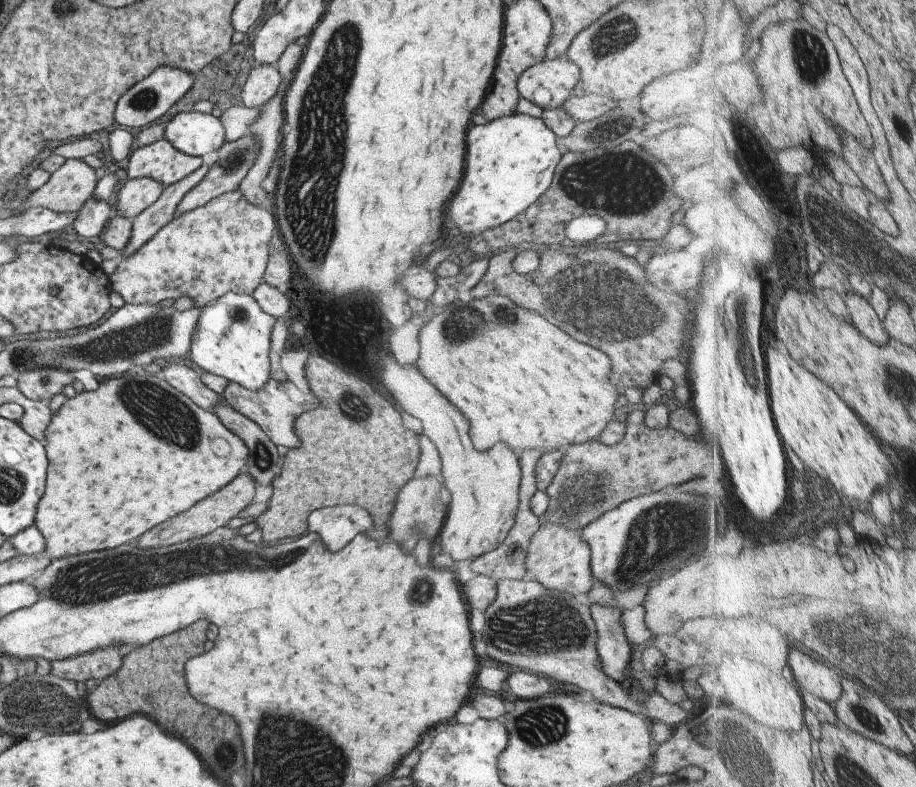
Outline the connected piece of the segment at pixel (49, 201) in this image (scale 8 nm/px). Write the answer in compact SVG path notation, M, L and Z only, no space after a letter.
M69 158L58 170L50 174L48 182L44 186L30 192L28 198L19 204L18 208L42 207L58 212L58 214L70 214L78 212L97 188L98 176L95 168L92 168L81 159Z

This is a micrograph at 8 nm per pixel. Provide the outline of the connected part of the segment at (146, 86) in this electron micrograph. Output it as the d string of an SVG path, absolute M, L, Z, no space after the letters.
M158 66L144 80L137 82L122 94L114 111L115 122L118 122L120 126L126 126L126 128L148 127L158 120L160 116L164 116L192 88L195 79L194 74L184 72L180 68Z

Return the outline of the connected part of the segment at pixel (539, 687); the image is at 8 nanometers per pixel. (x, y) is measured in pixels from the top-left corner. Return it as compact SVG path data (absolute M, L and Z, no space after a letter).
M524 669L509 670L510 676L506 680L506 686L510 688L515 697L520 700L534 700L542 694L550 692L550 683L546 677Z

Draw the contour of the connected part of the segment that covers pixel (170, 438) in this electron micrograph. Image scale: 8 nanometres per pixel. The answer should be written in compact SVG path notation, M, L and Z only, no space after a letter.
M146 372L125 373L120 378L108 378L99 384L99 388L94 391L84 391L73 398L69 398L59 408L58 414L52 417L45 432L46 442L45 451L48 459L47 478L44 494L39 500L36 510L36 520L34 524L38 527L40 534L46 539L45 552L50 554L53 559L66 558L84 554L84 552L103 551L108 548L118 548L120 544L128 544L142 536L146 530L152 526L170 520L188 508L194 506L200 500L218 492L226 484L230 484L240 473L246 470L250 447L244 444L236 434L230 432L217 414L204 410L196 406L190 398L184 396L172 388L160 375L153 375Z

